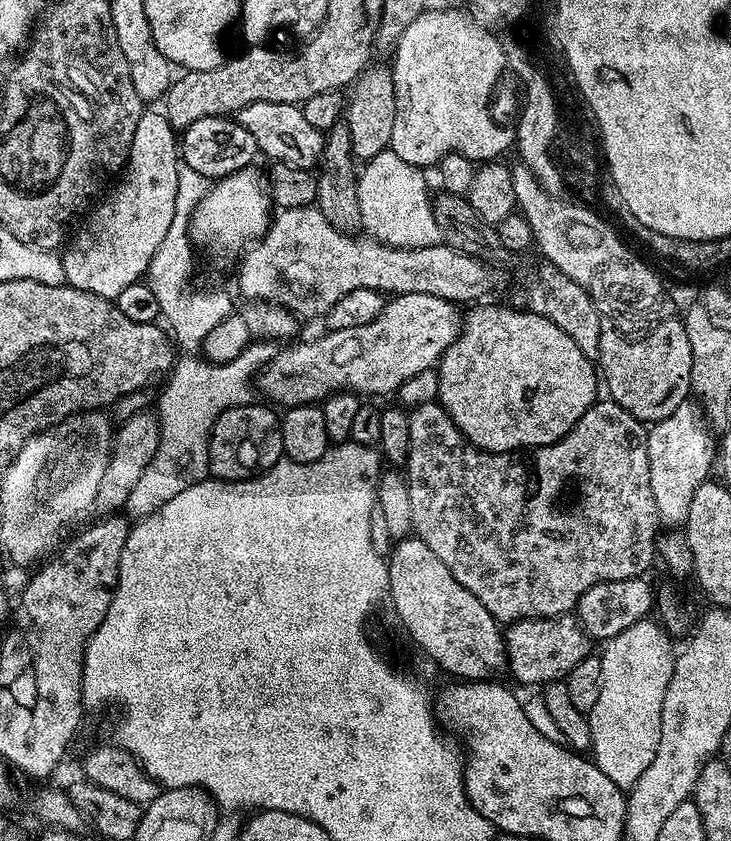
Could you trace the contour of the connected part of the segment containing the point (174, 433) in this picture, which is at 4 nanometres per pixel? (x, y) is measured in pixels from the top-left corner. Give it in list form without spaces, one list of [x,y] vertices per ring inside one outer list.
[[[252,342],[234,359],[227,360],[224,364],[213,364],[207,358],[199,358],[200,360],[180,358],[175,361],[167,377],[168,385],[160,396],[158,450],[150,466],[146,466],[146,474],[142,474],[134,490],[130,490],[130,498],[126,505],[127,515],[133,521],[154,514],[154,510],[158,510],[162,502],[170,502],[170,498],[182,494],[182,490],[209,479],[208,435],[212,432],[214,422],[228,408],[253,403],[254,377],[277,351],[275,343]]]

